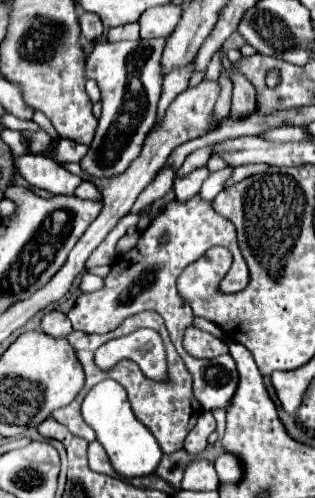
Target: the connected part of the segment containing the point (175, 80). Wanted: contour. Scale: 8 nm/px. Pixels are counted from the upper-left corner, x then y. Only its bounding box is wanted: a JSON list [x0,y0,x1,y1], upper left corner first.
[156,62,194,124]

